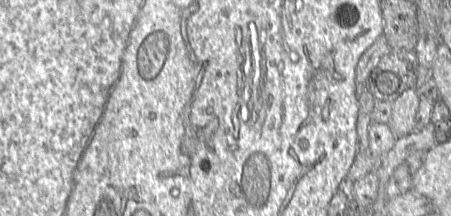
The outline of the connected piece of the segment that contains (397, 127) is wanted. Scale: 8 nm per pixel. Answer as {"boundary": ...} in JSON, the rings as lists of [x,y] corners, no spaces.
{"boundary":[[[413,88],[404,91],[392,103],[392,116],[388,125],[396,139],[415,130],[415,119],[419,104],[420,97]]]}

